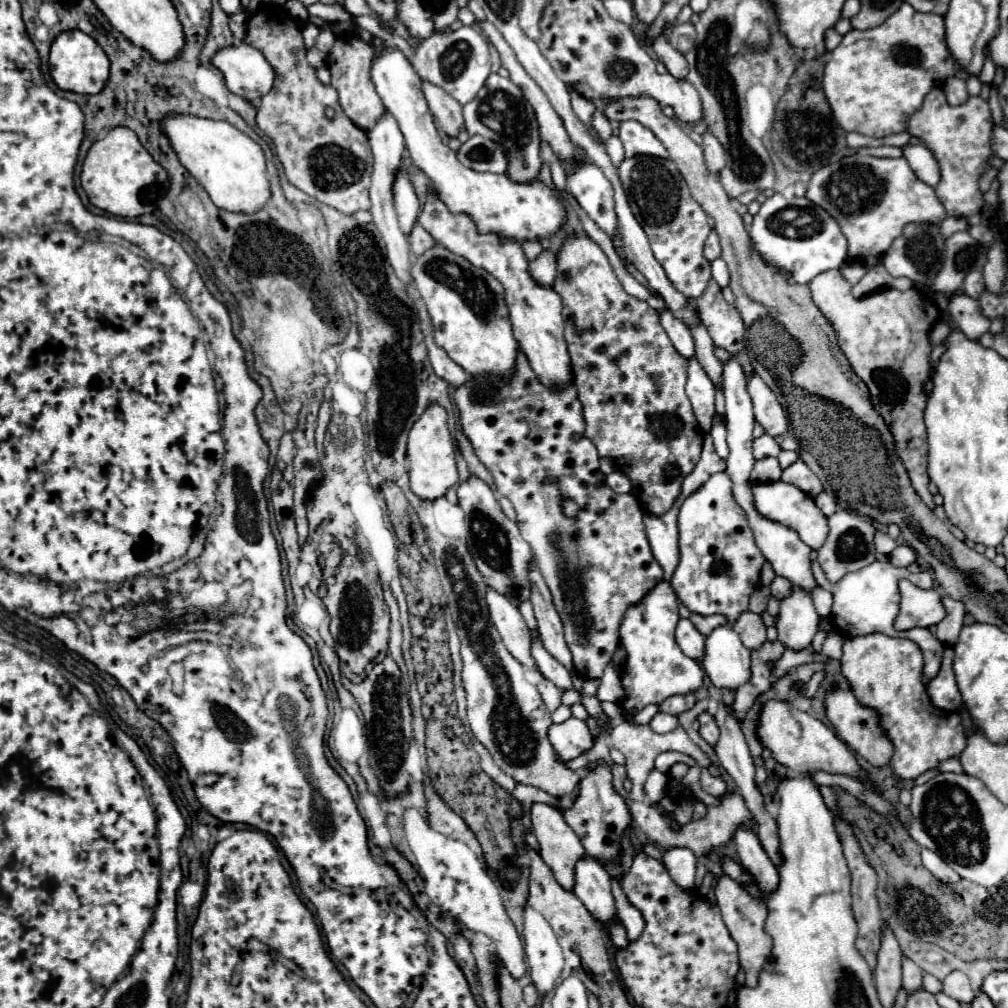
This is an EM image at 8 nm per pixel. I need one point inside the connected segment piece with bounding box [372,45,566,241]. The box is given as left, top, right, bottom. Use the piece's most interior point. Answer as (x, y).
(521, 210)

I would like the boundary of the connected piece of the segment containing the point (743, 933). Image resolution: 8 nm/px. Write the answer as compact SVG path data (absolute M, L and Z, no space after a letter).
M728 875L718 877L714 891L716 891L716 903L722 911L724 925L738 945L740 967L746 973L746 987L756 987L760 967L764 967L764 963L768 961L768 955L772 951L772 937L764 931L764 923L766 923L766 917L768 917L768 907L764 903L764 899L758 899L758 897L750 895L740 883L730 879Z

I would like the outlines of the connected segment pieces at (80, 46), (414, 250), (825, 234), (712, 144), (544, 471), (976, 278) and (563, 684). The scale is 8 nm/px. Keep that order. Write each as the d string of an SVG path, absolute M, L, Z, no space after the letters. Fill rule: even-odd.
M70 29L60 33L50 47L50 75L54 83L64 91L100 93L100 89L108 79L108 67L110 67L110 61L102 51L102 47L80 29Z
M418 223L412 227L410 235L408 235L408 241L410 241L410 253L414 257L422 255L426 249L430 249L434 245L434 239L432 235L428 235L428 231L424 231Z
M774 193L772 197L768 197L760 205L760 211L754 215L752 225L748 227L748 235L750 235L752 251L758 253L778 273L786 273L788 275L788 283L804 283L806 285L814 275L818 275L818 273L822 273L826 269L842 267L842 261L846 259L846 239L840 235L838 223L824 209L814 207L806 197L786 199L784 195ZM790 209L796 209L798 217L794 217L792 221L782 221L780 223L778 215L782 211L790 211ZM800 209L810 209L810 213L814 217L810 213L806 213L806 211L800 211ZM772 221L774 221L776 229L772 227ZM810 223L812 223L812 235L802 237L802 233L806 233L806 227Z
M706 131L702 137L704 137L702 149L704 149L704 155L706 155L706 165L708 165L708 169L712 173L718 173L724 167L726 151L724 151L724 147L720 145L720 141L710 131Z
M518 351L510 381L504 381L500 375L468 379L468 383L454 389L454 401L460 411L462 429L478 459L492 473L496 489L510 499L516 509L520 535L532 547L538 569L552 591L556 611L564 623L566 645L572 653L576 673L590 681L602 679L604 669L612 661L618 647L618 625L624 611L664 579L664 571L650 551L642 521L644 513L640 503L636 503L636 495L620 495L606 485L606 475L598 467L598 451L584 435L582 403L578 401L574 383L568 383L564 391L548 391L548 387L544 387L536 375L532 375L532 367L528 367L524 351ZM548 475L556 479L554 485L544 483ZM562 495L578 503L580 515L576 521L570 521L562 513Z
M970 271L964 279L964 285L962 285L962 293L966 293L968 297L976 299L984 289L984 279L982 279L982 273L980 271Z
M530 629L530 641L532 641L530 653L532 653L534 661L536 661L538 671L548 681L552 681L558 689L572 689L572 681L570 681L570 675L568 675L566 667L560 667L560 663L556 663L556 659L552 659L552 655L544 649L536 629Z

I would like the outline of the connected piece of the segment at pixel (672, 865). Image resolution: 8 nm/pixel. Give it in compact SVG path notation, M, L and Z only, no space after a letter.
M666 847L662 853L662 863L674 879L674 883L678 883L682 889L694 889L696 855L690 849Z

